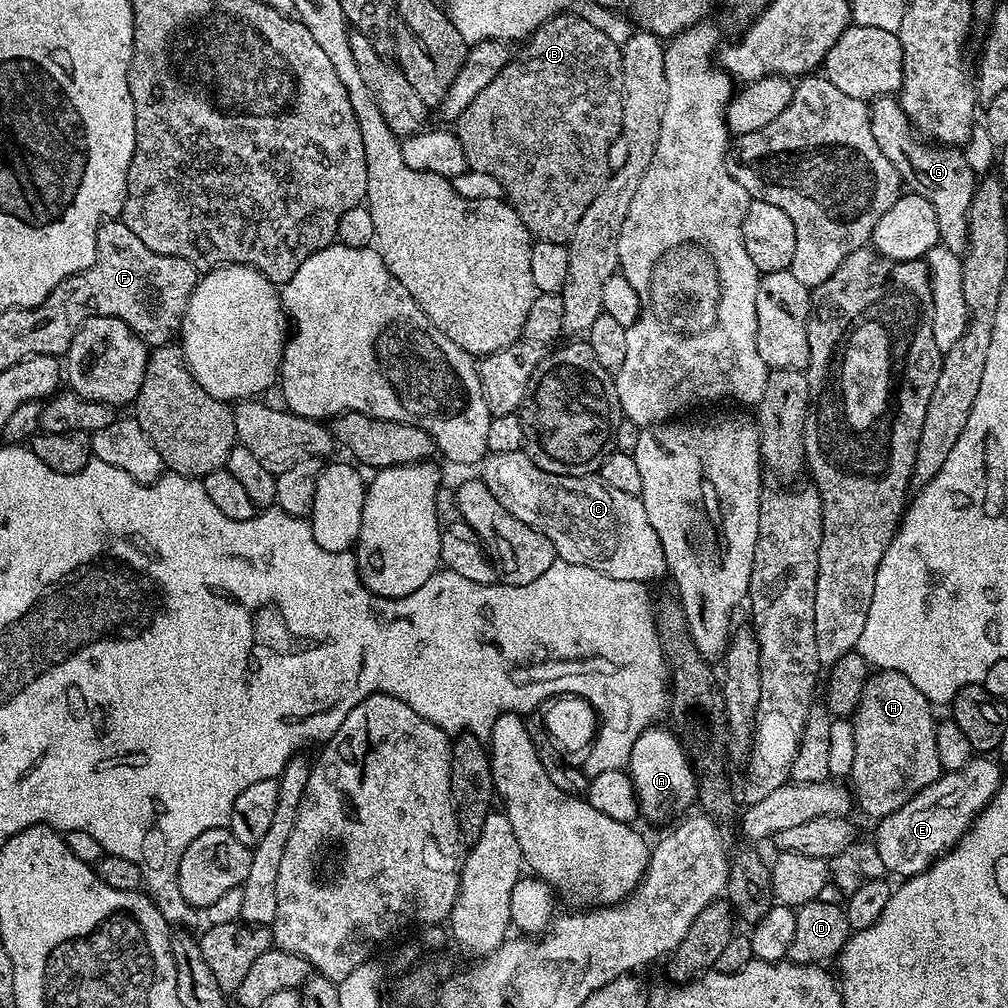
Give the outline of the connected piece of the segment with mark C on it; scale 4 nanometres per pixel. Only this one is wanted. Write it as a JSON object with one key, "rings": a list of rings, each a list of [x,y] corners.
{"rings":[[[494,452],[482,461],[484,484],[526,526],[534,526],[550,538],[559,559],[590,566],[603,576],[633,580],[647,585],[648,580],[665,579],[666,554],[650,518],[646,518],[639,496],[622,494],[595,475],[563,476],[542,470],[528,453]]]}

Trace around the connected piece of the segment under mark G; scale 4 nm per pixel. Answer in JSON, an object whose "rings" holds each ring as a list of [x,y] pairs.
{"rings":[[[895,95],[879,96],[877,100],[871,101],[868,113],[870,131],[874,134],[874,142],[878,142],[878,150],[882,150],[882,154],[890,158],[901,181],[911,191],[926,198],[930,206],[934,206],[940,243],[957,254],[963,253],[968,246],[968,211],[978,183],[978,175],[976,176],[975,170],[968,165],[967,158],[960,153],[963,151],[956,146],[937,146],[921,139]]]}

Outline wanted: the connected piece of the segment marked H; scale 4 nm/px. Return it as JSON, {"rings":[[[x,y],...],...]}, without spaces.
{"rings":[[[876,670],[869,675],[864,693],[860,699],[860,706],[854,713],[851,721],[854,730],[854,764],[850,775],[850,788],[854,793],[854,804],[861,808],[868,816],[873,816],[873,821],[880,821],[882,817],[894,814],[914,794],[926,790],[934,781],[942,775],[942,769],[938,762],[938,742],[936,741],[937,717],[932,717],[934,706],[906,678],[897,672],[885,672]]]}

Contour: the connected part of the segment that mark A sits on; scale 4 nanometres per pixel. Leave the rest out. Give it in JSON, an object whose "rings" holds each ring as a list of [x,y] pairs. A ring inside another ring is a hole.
{"rings":[[[653,726],[647,728],[634,742],[634,750],[630,754],[626,765],[627,771],[631,775],[632,784],[635,788],[636,799],[639,801],[639,811],[652,820],[660,820],[663,816],[672,816],[675,812],[684,814],[693,807],[697,799],[697,773],[694,771],[693,761],[688,761],[688,756],[684,753],[684,748],[680,745],[680,740],[672,732],[660,728],[664,726]]]}

